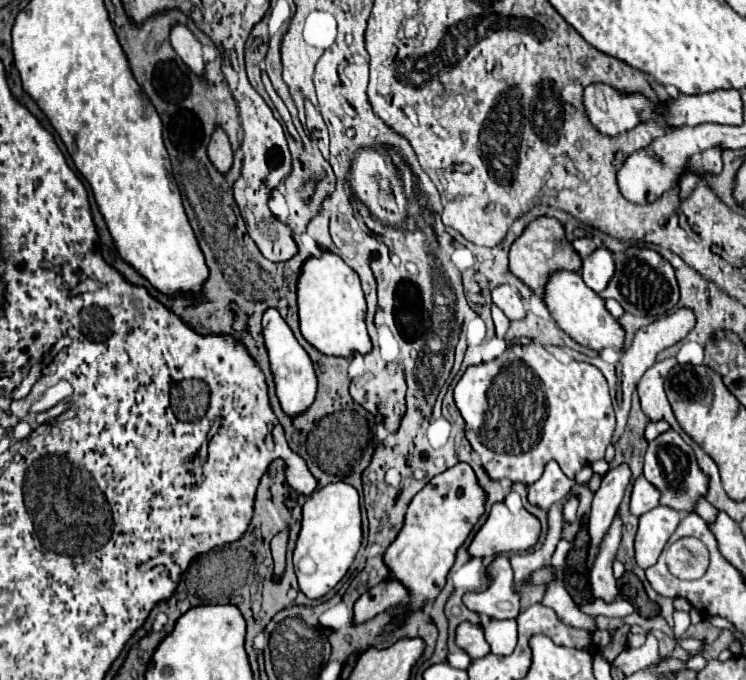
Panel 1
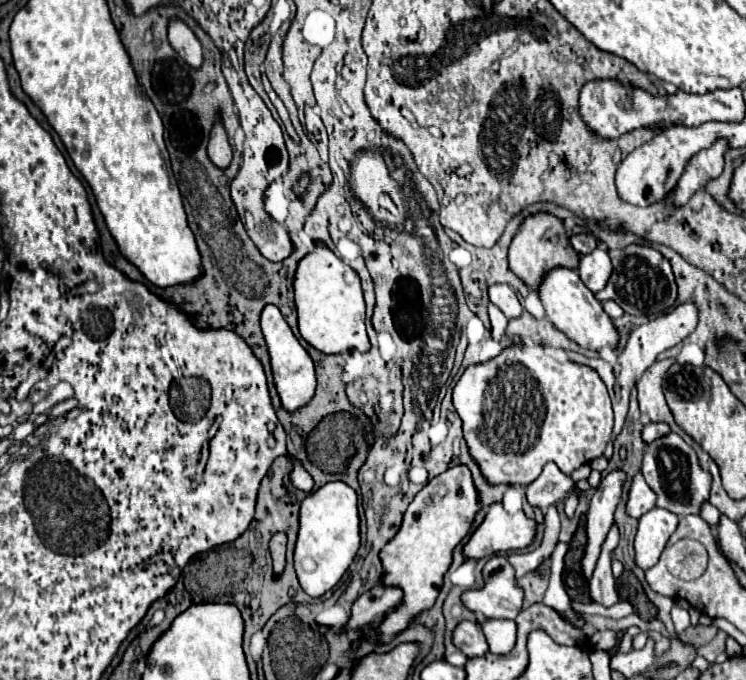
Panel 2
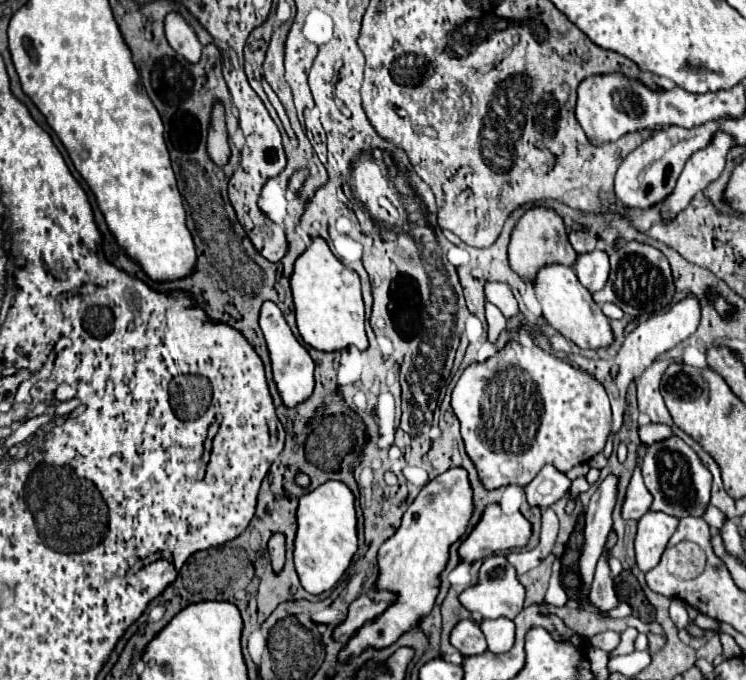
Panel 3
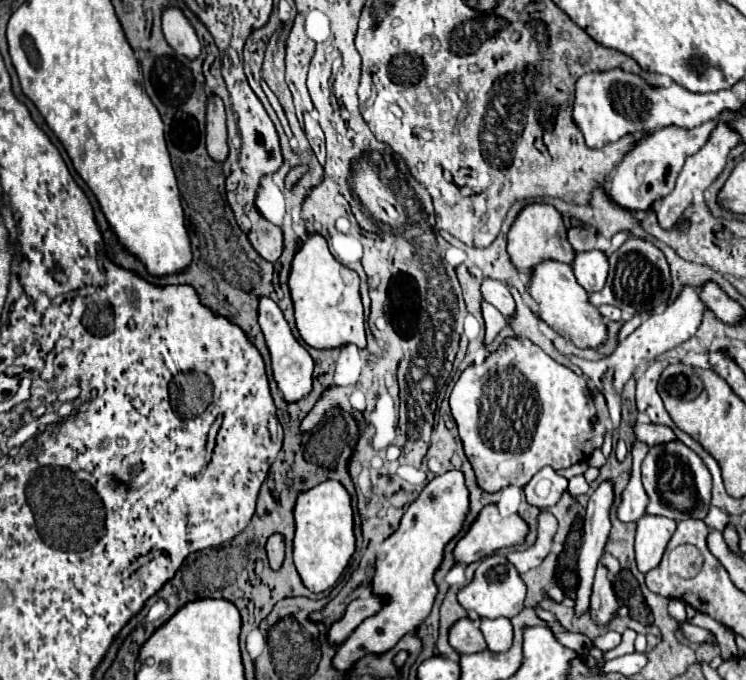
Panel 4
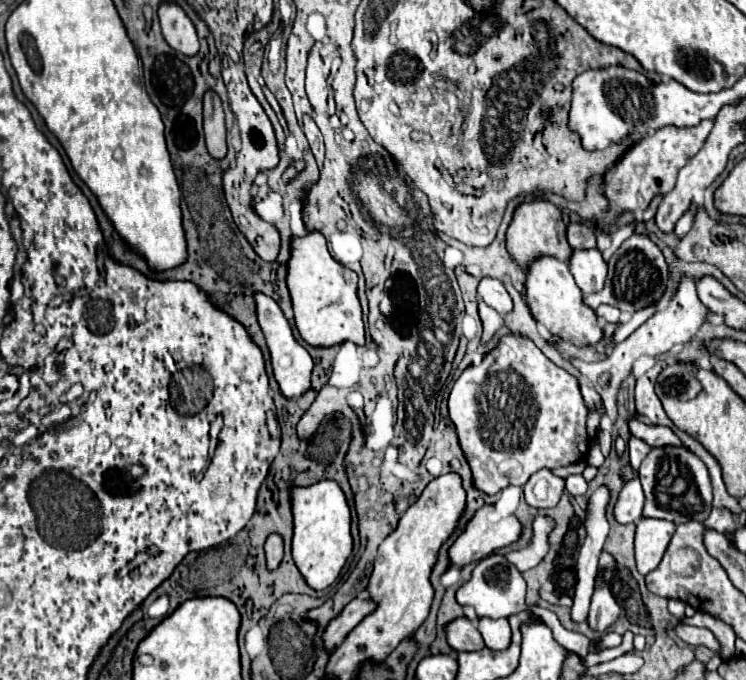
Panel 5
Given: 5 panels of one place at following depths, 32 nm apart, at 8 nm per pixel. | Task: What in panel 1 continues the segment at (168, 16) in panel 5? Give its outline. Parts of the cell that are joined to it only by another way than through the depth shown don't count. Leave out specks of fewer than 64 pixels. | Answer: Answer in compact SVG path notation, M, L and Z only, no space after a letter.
M178 24L172 28L172 34L170 34L170 42L172 42L172 48L176 50L176 54L184 60L184 64L188 64L188 68L198 74L198 76L204 76L204 60L202 60L202 44L194 38L194 34Z

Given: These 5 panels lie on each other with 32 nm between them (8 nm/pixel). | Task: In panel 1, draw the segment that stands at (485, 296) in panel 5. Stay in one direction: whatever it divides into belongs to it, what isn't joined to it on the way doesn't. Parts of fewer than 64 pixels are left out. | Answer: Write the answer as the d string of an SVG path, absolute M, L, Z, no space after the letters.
M498 286L492 290L492 300L494 304L510 318L510 320L522 320L526 318L526 308L524 308L524 298L520 292L512 286Z

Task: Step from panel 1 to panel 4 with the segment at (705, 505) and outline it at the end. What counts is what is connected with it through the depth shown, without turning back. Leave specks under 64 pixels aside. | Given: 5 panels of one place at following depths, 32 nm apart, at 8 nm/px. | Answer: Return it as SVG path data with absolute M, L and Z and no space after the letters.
M710 506L710 512L708 512L708 516L704 518L704 522L708 524L708 528L724 530L726 524L730 522L730 516L728 516L724 510L720 510L720 508L716 508L716 506Z

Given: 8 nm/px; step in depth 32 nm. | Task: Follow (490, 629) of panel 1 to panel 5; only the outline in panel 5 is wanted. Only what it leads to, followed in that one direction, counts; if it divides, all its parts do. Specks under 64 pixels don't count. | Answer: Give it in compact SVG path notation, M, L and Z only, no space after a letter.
M480 618L478 630L484 636L486 646L492 650L504 650L504 648L508 648L508 644L512 640L512 630L510 630L510 624L506 618L496 618L496 620Z

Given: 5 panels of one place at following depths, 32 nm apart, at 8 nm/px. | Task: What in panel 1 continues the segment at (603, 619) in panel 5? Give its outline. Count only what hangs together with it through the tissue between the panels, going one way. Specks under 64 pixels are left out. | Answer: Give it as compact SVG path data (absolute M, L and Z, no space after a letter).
M616 514L610 530L606 532L606 536L598 548L598 555L590 572L594 596L602 598L606 602L612 602L619 595L617 580L613 574L613 561L621 543L622 528L620 514Z

